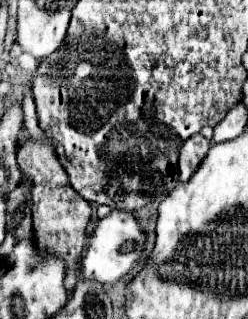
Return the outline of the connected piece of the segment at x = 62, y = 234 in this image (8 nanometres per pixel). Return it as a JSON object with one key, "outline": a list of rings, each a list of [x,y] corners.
{"outline":[[[30,137],[20,141],[18,147],[18,165],[22,171],[22,181],[32,179],[32,217],[34,217],[34,239],[42,251],[60,255],[66,265],[66,289],[72,291],[80,281],[80,253],[88,243],[88,223],[92,217],[92,207],[86,199],[82,199],[72,185],[68,183],[68,175],[56,157],[56,149],[52,141],[46,139],[38,143]]]}

